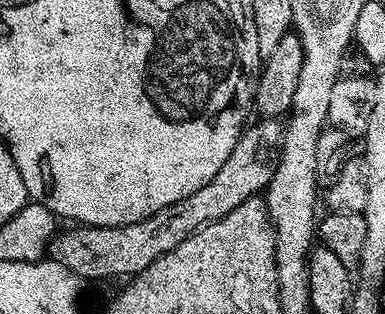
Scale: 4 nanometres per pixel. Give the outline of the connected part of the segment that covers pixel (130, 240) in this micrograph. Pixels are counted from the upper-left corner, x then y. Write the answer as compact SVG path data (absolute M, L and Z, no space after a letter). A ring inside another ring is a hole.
M260 118L249 123L240 133L234 150L230 150L230 158L222 162L222 170L202 186L202 190L194 190L182 202L174 202L174 206L166 206L166 210L158 210L150 218L142 222L134 222L126 226L68 226L68 229L57 231L48 244L47 255L54 262L66 266L81 281L112 280L115 276L131 278L137 276L150 262L158 262L162 254L170 254L186 238L190 238L198 230L202 230L210 222L218 222L218 218L226 218L230 210L242 206L251 196L260 196L274 178L274 170L280 161L280 148L284 145L284 124L276 118Z

